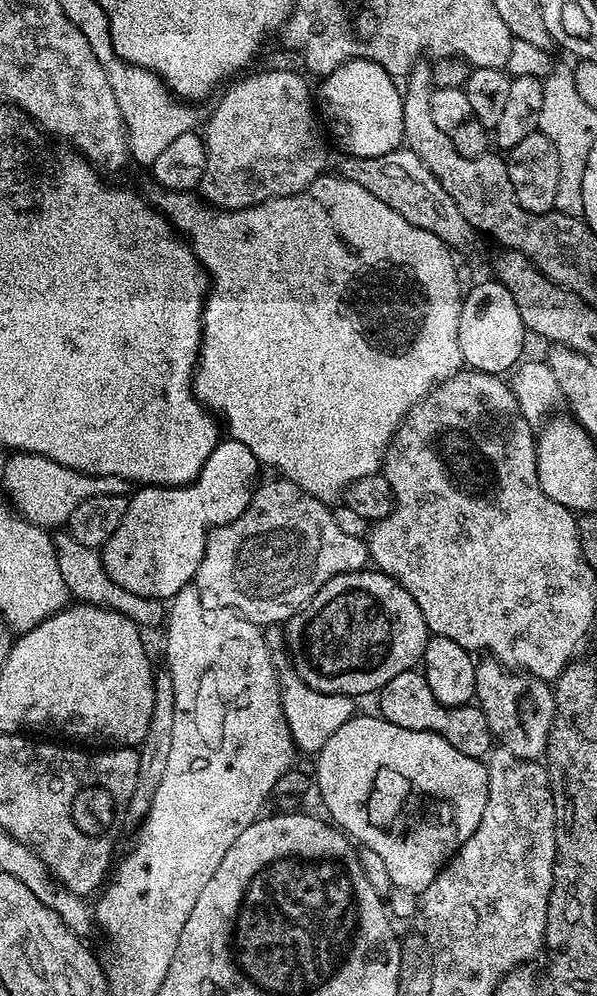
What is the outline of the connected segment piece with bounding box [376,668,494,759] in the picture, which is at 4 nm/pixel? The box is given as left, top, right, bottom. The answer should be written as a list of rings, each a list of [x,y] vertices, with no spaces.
[[[417,669],[402,671],[397,677],[389,680],[377,693],[376,699],[378,699],[377,711],[384,720],[404,730],[436,733],[445,738],[454,750],[461,751],[466,757],[483,759],[493,747],[494,737],[479,705],[446,707],[440,704],[434,697],[434,692],[426,682],[424,674]]]

